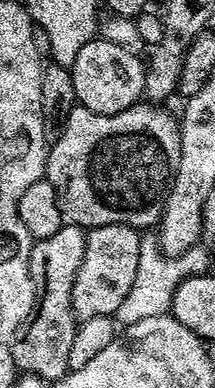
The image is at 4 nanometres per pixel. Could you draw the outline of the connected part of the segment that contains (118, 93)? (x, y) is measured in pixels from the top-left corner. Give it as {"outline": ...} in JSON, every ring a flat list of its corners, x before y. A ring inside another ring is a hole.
{"outline":[[100,38,87,42,83,50,75,54,71,71,77,104,95,114,119,114,119,110,127,110,132,104,138,103,145,91,145,64,142,57,123,46,115,46,115,42]]}

